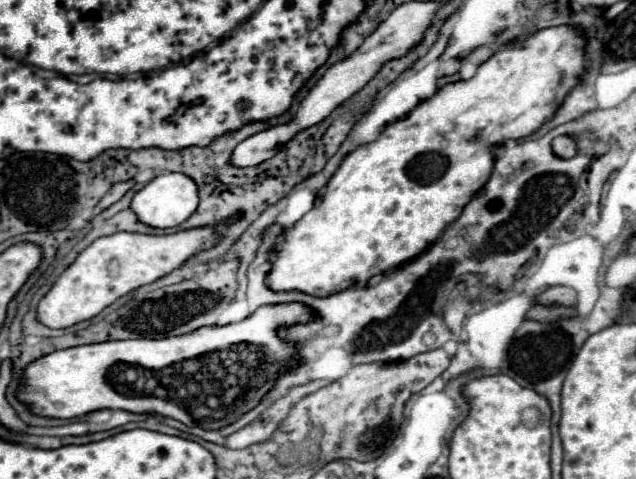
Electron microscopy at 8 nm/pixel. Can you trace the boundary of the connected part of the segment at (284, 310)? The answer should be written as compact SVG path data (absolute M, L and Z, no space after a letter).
M276 303L276 305L264 305L260 307L256 313L252 313L250 317L238 321L238 323L230 323L230 325L216 325L216 327L200 327L194 329L186 335L178 335L178 337L164 337L164 339L134 339L134 341L106 341L106 343L96 343L96 345L80 345L80 347L72 347L72 349L62 349L62 351L54 351L50 355L46 355L44 359L36 359L34 363L28 365L26 369L26 377L24 383L18 389L18 399L26 405L32 407L32 411L36 415L42 417L58 417L58 419L74 419L74 417L86 417L92 411L100 411L100 409L124 409L130 413L154 413L154 415L162 415L162 417L170 417L176 419L180 423L184 423L186 427L200 427L206 431L218 431L230 423L234 423L236 419L240 419L244 413L252 411L266 393L270 393L278 381L278 377L288 371L288 369L296 369L298 367L298 345L292 341L286 341L280 337L280 329L288 329L294 325L304 325L308 321L312 321L316 317L314 309L304 305L304 303Z

